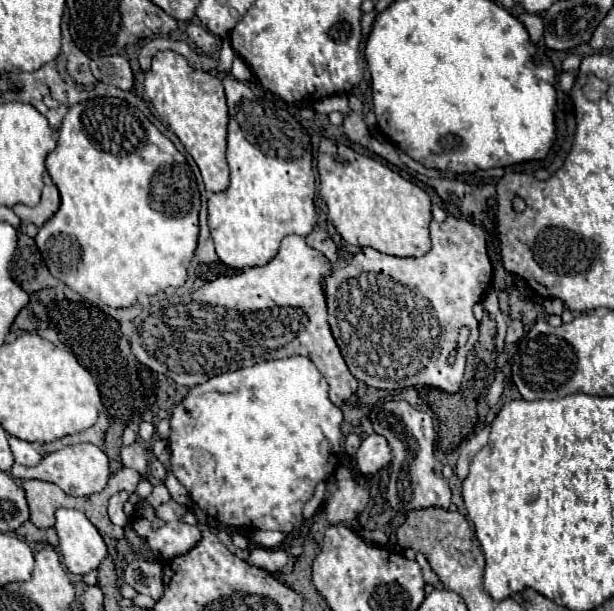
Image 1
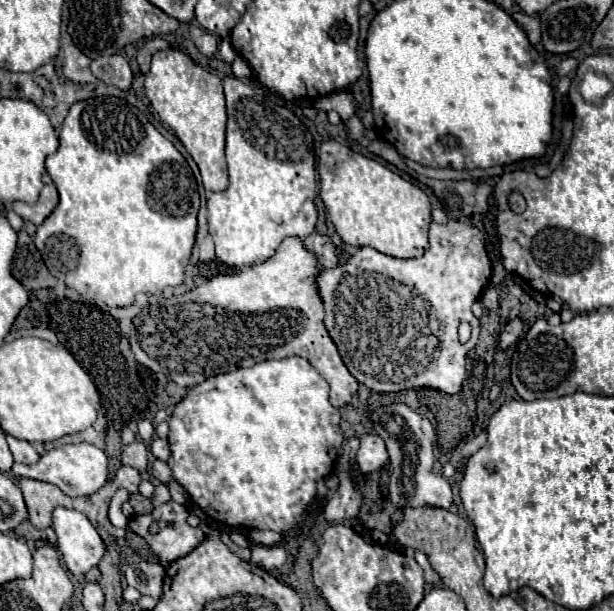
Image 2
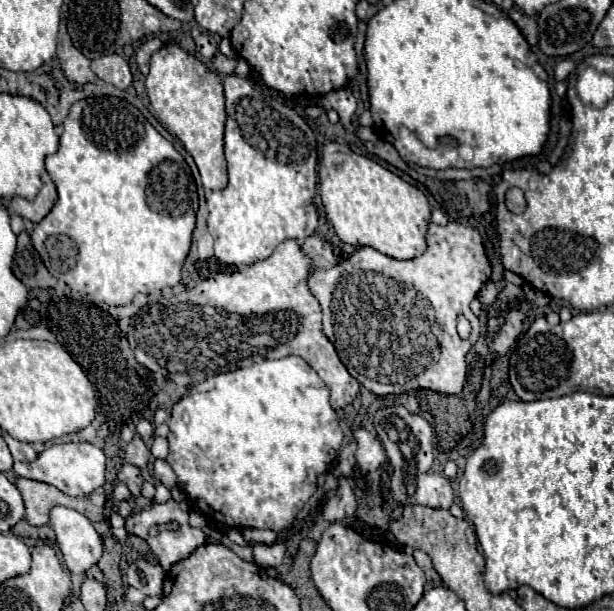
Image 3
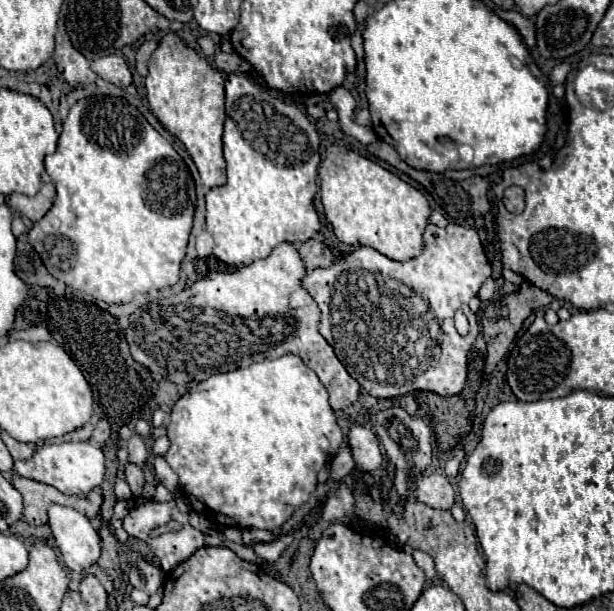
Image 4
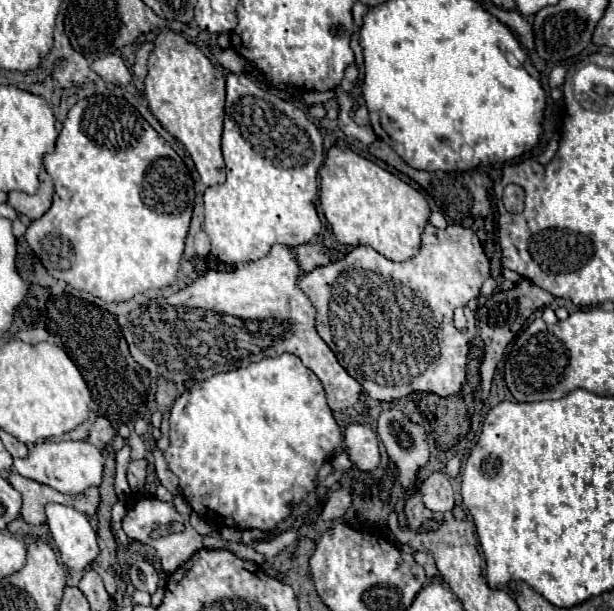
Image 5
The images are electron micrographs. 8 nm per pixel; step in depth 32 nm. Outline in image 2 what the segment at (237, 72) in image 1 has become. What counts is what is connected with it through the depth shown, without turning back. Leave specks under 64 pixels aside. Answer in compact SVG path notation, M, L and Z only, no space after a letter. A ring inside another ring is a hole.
M236 56L236 60L232 62L232 72L236 78L248 78L252 72L250 72L250 66L244 62L244 58Z

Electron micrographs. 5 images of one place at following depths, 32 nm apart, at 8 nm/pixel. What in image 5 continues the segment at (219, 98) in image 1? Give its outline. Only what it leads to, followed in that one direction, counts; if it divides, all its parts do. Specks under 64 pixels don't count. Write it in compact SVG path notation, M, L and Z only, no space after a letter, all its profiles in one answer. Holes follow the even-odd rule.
M162 30L152 40L154 48L150 52L148 76L144 80L144 96L148 100L150 112L156 120L184 144L192 156L202 182L206 186L222 184L226 180L224 160L220 152L222 120L224 120L224 100L226 100L226 74L220 64L212 64L208 56L194 44L188 42L182 34L174 30ZM164 38L162 50L168 46L168 52L160 56L158 42Z

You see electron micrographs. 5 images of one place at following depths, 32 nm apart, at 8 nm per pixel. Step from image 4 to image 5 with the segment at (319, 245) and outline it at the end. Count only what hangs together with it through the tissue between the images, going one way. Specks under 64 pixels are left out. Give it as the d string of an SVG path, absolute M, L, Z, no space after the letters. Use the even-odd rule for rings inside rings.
M310 242L310 244L304 244L304 246L298 246L294 250L296 254L296 260L298 260L298 266L300 266L300 272L302 274L308 274L312 272L314 268L318 266L324 266L330 262L328 258L328 250L316 242Z

